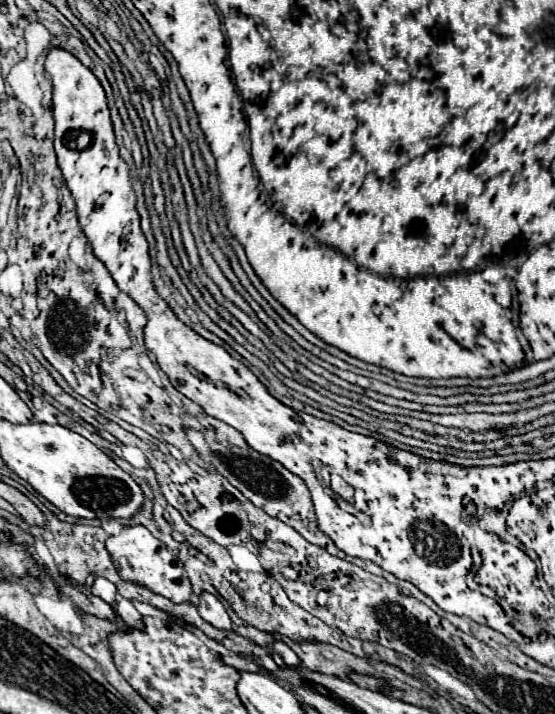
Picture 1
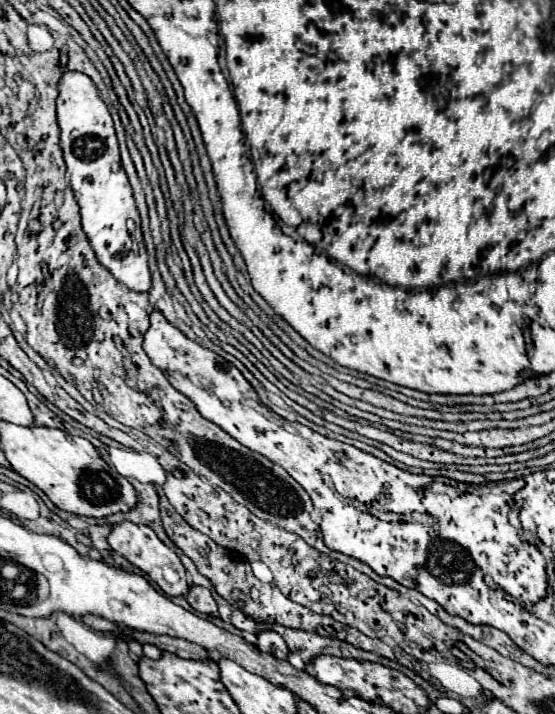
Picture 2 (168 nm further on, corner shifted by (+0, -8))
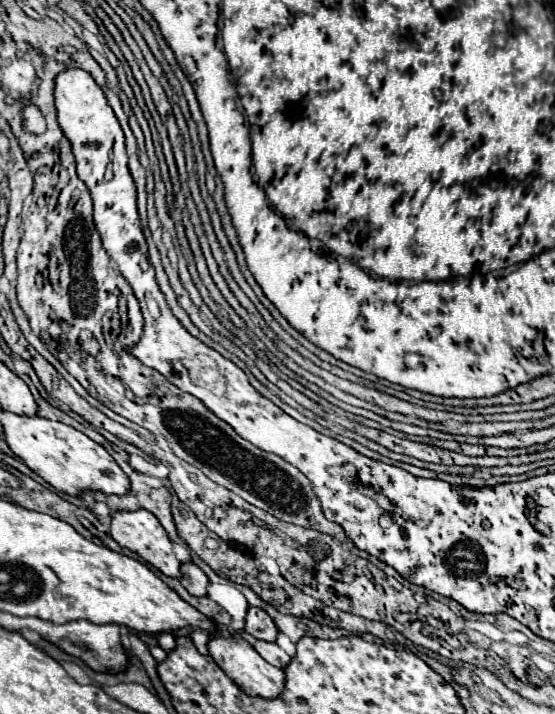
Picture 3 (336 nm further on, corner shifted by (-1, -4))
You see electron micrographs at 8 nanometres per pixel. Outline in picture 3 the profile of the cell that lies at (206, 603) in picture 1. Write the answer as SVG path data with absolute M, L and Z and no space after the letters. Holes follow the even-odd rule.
M186 562L180 566L182 572L182 586L194 594L194 596L206 596L206 586L208 586L208 576L194 564L194 562Z

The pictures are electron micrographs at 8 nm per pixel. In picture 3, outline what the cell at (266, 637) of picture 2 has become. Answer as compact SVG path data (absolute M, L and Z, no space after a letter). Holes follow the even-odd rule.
M248 608L244 630L250 636L254 636L258 640L266 640L266 642L274 642L276 634L278 634L278 630L274 626L274 620L262 608Z

